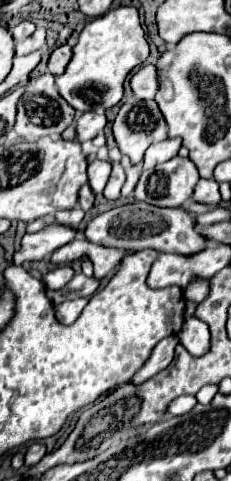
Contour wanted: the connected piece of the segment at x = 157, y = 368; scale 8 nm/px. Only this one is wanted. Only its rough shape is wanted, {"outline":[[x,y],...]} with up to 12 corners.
{"outline":[[178,337],[162,339],[146,365],[132,377],[144,383],[174,359]]}

